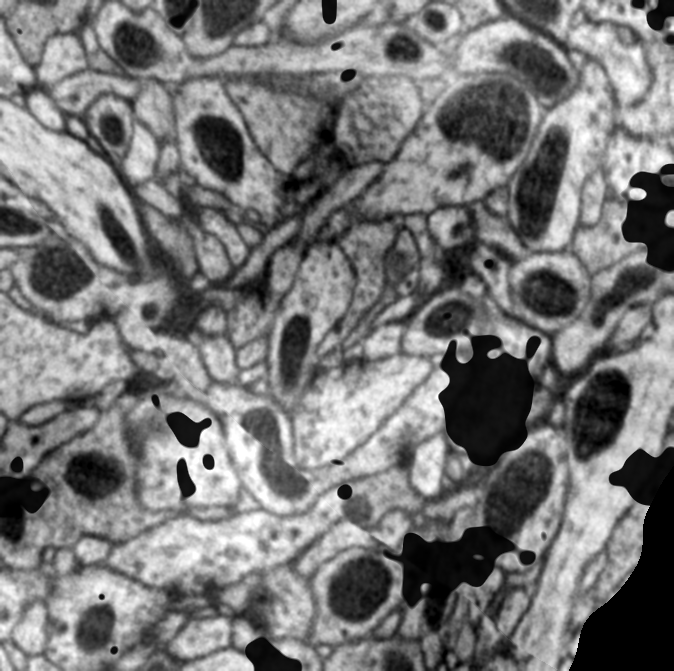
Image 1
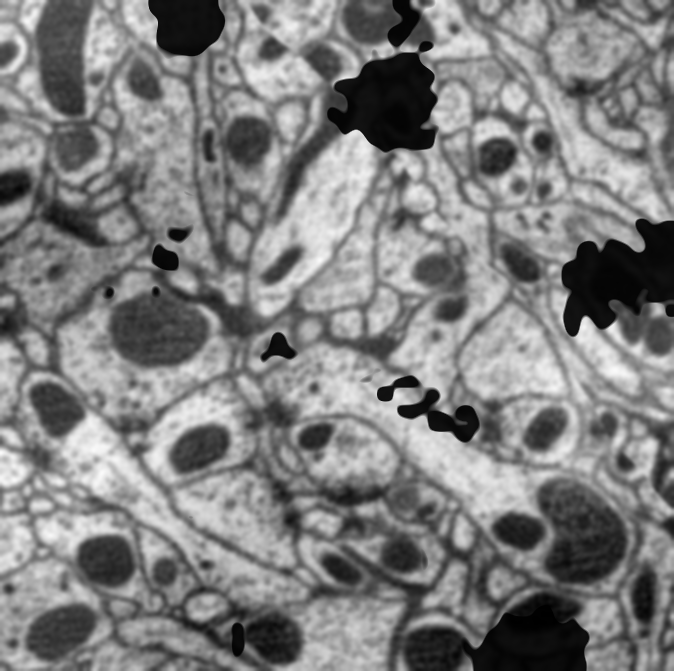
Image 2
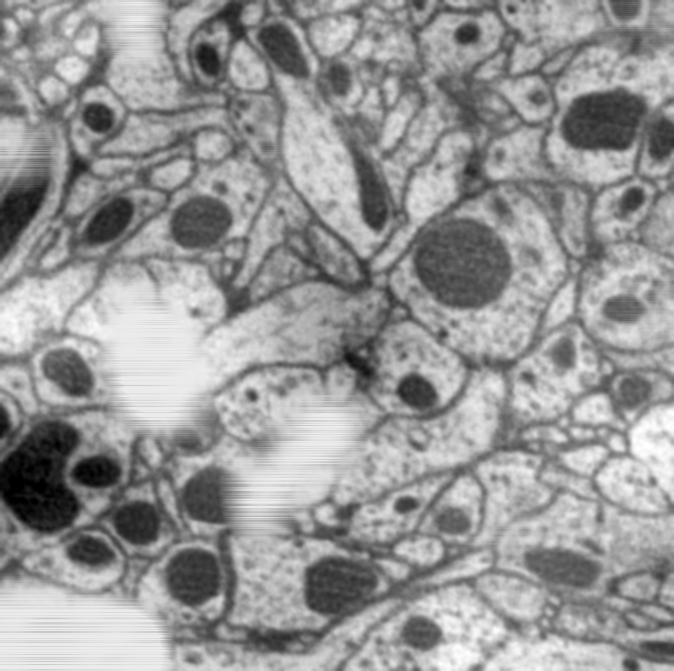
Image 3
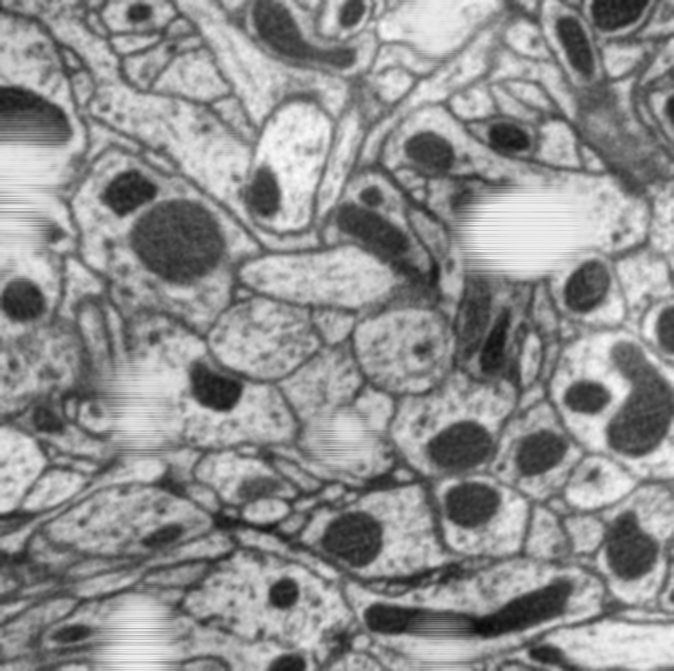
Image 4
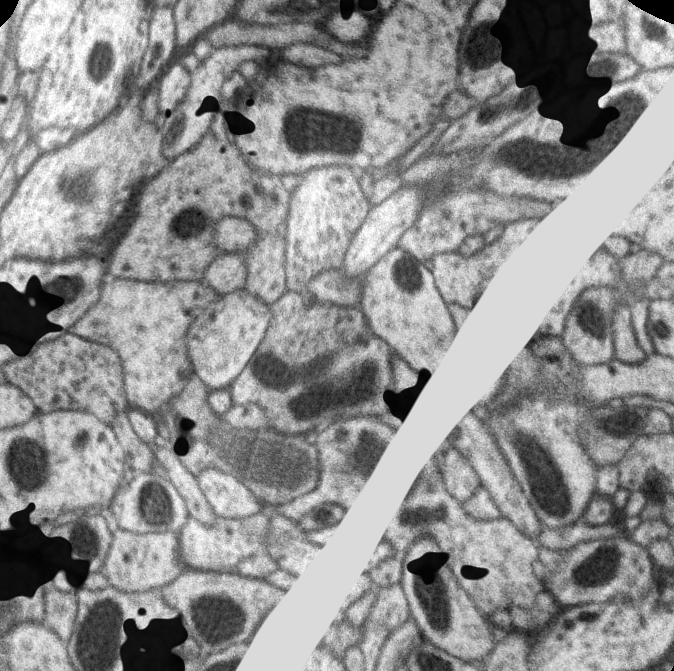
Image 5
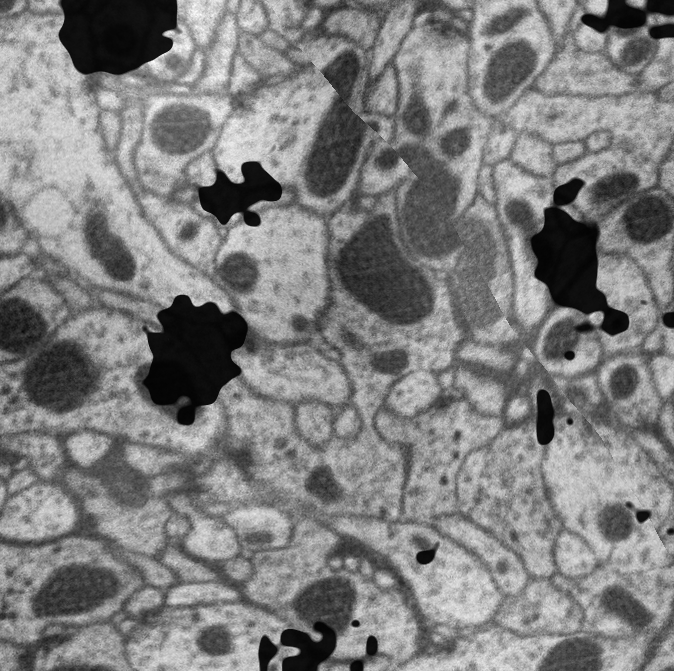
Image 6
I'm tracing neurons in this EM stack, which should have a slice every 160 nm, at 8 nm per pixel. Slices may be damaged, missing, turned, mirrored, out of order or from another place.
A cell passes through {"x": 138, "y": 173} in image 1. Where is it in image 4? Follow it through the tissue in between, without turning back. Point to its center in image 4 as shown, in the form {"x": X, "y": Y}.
{"x": 475, "y": 103}

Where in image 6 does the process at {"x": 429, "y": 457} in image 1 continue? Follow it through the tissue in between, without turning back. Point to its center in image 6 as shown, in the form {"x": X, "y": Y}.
{"x": 210, "y": 541}

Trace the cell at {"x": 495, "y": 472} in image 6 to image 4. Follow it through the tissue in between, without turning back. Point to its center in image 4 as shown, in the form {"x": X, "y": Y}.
{"x": 532, "y": 454}

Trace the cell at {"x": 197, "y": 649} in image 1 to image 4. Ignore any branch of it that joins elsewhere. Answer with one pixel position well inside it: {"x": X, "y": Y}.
{"x": 97, "y": 417}

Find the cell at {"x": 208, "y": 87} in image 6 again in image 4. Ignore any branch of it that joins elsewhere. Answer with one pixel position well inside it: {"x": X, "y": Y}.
{"x": 141, "y": 68}

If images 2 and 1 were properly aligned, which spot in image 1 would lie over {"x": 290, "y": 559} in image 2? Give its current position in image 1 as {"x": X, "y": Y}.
{"x": 400, "y": 371}

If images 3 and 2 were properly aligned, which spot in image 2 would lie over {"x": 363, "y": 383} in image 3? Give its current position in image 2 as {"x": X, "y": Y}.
{"x": 266, "y": 432}

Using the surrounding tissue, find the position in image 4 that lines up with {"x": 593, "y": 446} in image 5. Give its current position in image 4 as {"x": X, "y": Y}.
{"x": 290, "y": 14}

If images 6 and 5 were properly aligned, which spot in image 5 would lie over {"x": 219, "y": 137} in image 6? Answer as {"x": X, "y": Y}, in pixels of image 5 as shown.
{"x": 576, "y": 345}

